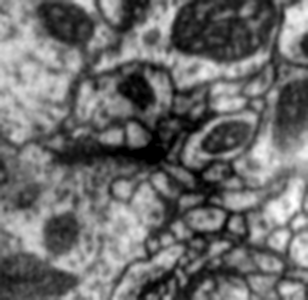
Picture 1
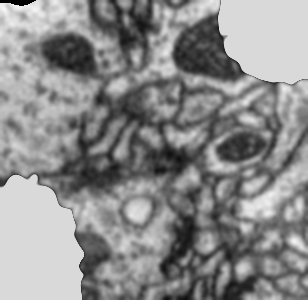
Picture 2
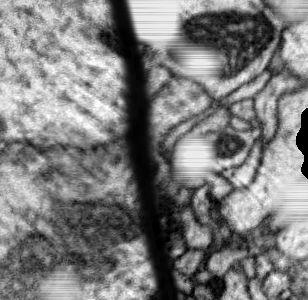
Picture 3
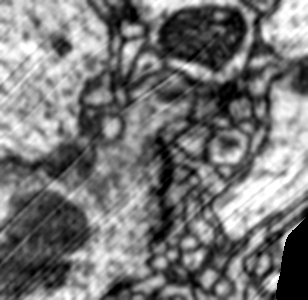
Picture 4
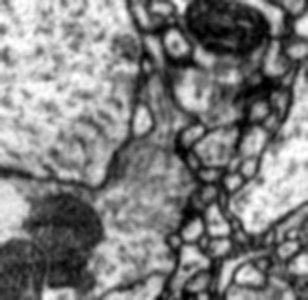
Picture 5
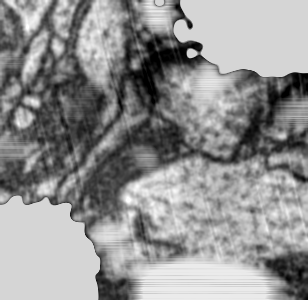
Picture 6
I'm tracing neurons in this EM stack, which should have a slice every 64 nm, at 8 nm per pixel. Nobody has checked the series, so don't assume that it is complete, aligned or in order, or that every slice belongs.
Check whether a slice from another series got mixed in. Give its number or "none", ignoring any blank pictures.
6

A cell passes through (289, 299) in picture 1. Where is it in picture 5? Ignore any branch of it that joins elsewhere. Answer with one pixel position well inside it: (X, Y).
(304, 265)

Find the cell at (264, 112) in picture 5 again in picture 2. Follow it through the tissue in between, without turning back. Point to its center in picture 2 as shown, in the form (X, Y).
(265, 107)

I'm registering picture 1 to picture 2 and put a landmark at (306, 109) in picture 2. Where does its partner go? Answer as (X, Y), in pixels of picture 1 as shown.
(299, 94)

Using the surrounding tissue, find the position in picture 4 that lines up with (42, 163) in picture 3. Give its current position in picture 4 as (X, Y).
(2, 167)

